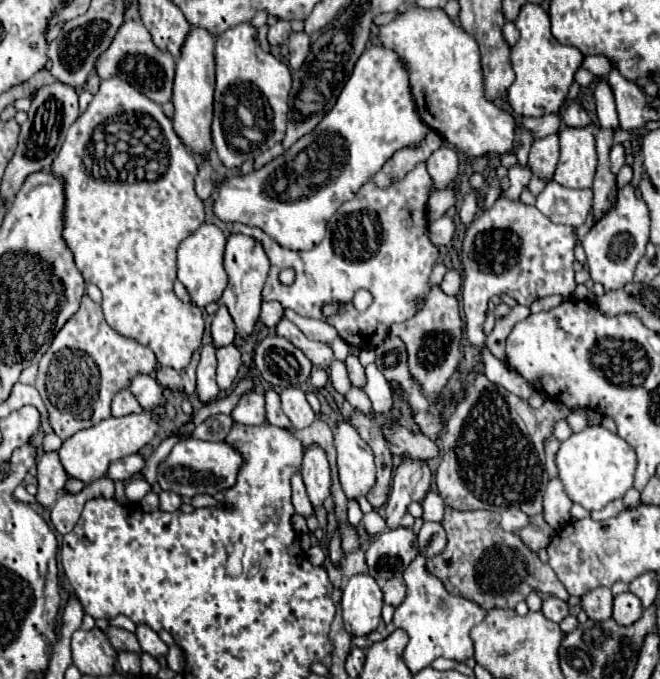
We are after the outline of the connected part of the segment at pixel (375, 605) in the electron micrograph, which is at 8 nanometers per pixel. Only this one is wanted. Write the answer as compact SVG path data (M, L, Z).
M370 574L352 576L342 588L340 610L344 628L352 636L368 636L382 616L382 590Z

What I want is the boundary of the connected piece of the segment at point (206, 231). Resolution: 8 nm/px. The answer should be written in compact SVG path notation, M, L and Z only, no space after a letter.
M202 224L194 234L190 234L178 248L178 280L186 286L190 302L198 308L204 308L222 298L222 292L228 284L222 260L224 260L226 236L214 224Z

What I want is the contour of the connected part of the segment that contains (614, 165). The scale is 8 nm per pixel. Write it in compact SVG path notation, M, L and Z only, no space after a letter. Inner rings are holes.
M616 144L616 146L612 146L612 150L610 150L610 172L612 172L612 174L618 174L620 168L622 168L622 152L624 152L622 144Z

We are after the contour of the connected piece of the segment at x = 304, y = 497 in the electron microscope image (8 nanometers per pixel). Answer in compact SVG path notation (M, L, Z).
M296 472L292 476L292 504L294 504L296 512L302 514L302 516L308 516L308 514L314 512L314 508L312 508L312 504L308 500L308 494L306 494L306 488L304 488L304 480L302 480L300 472Z

